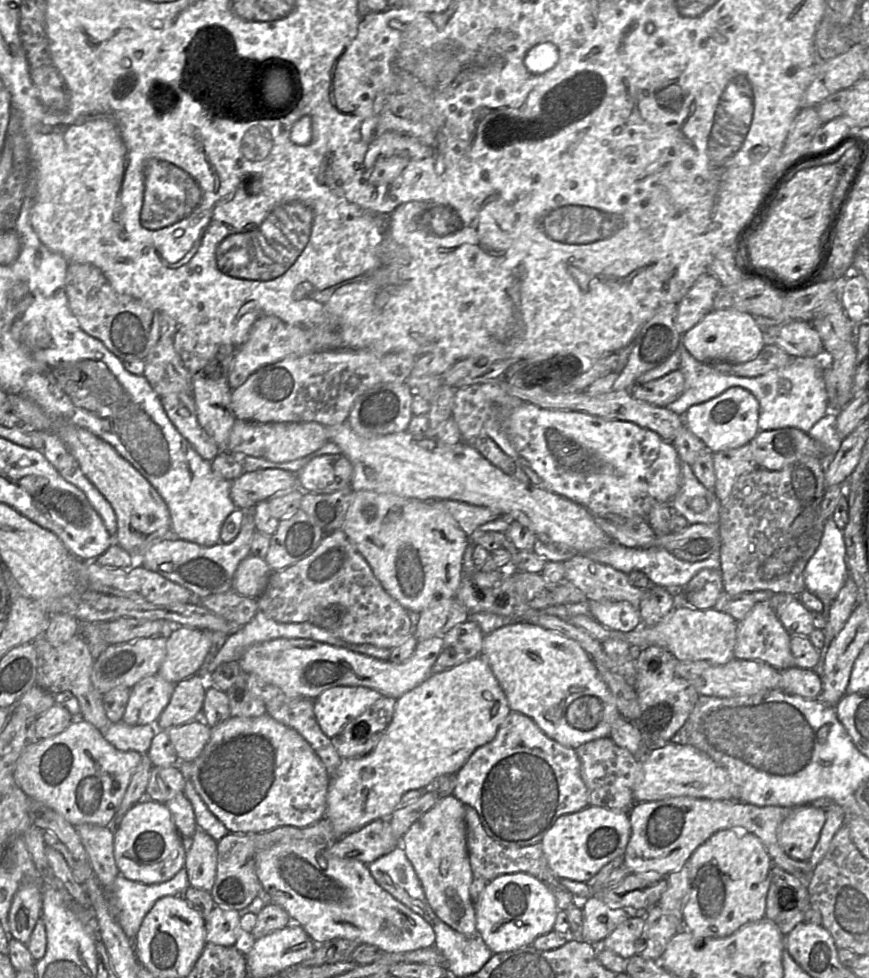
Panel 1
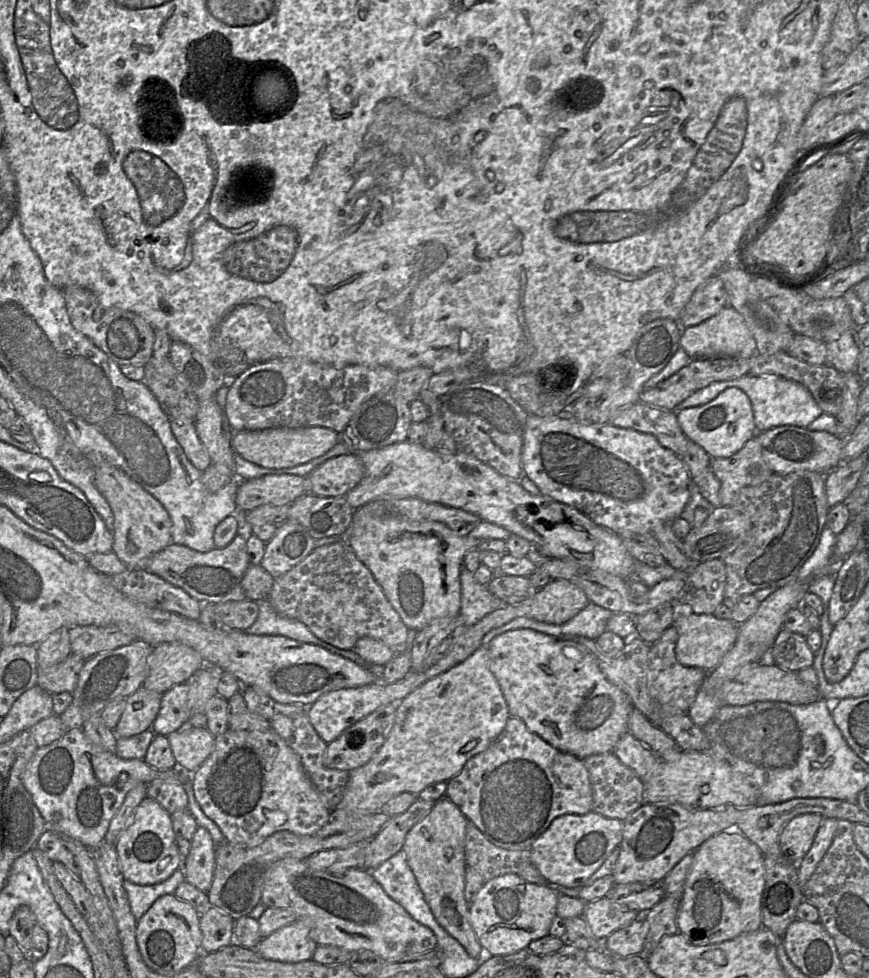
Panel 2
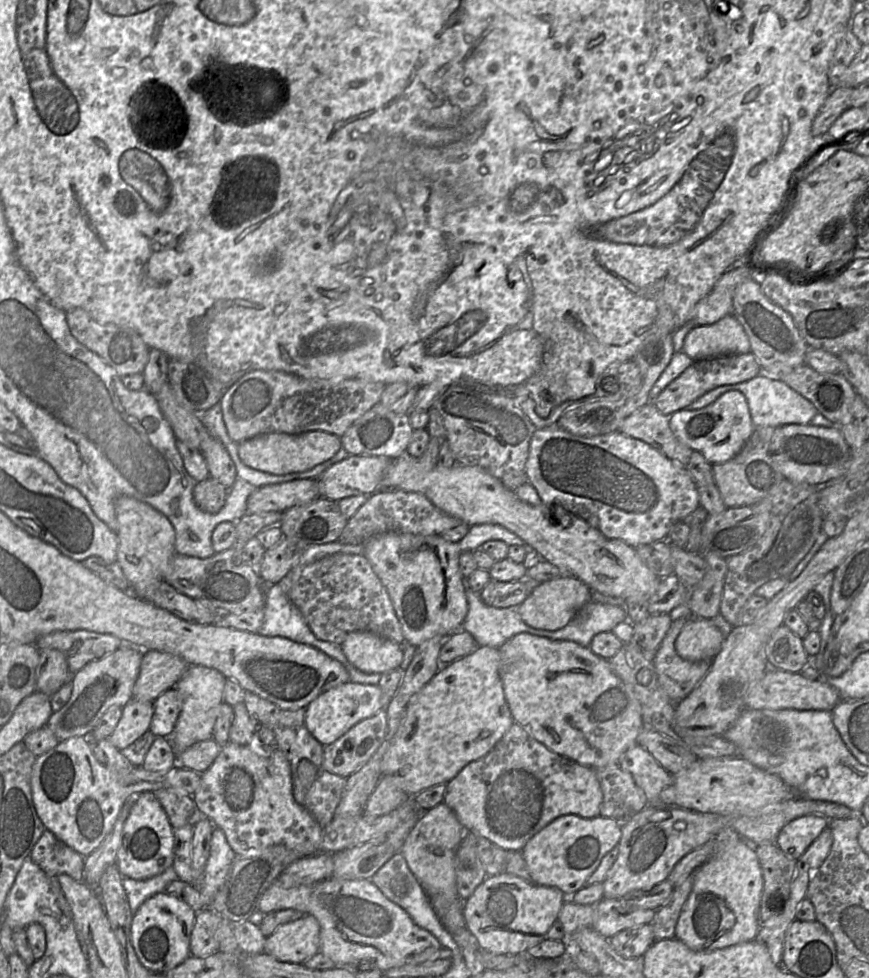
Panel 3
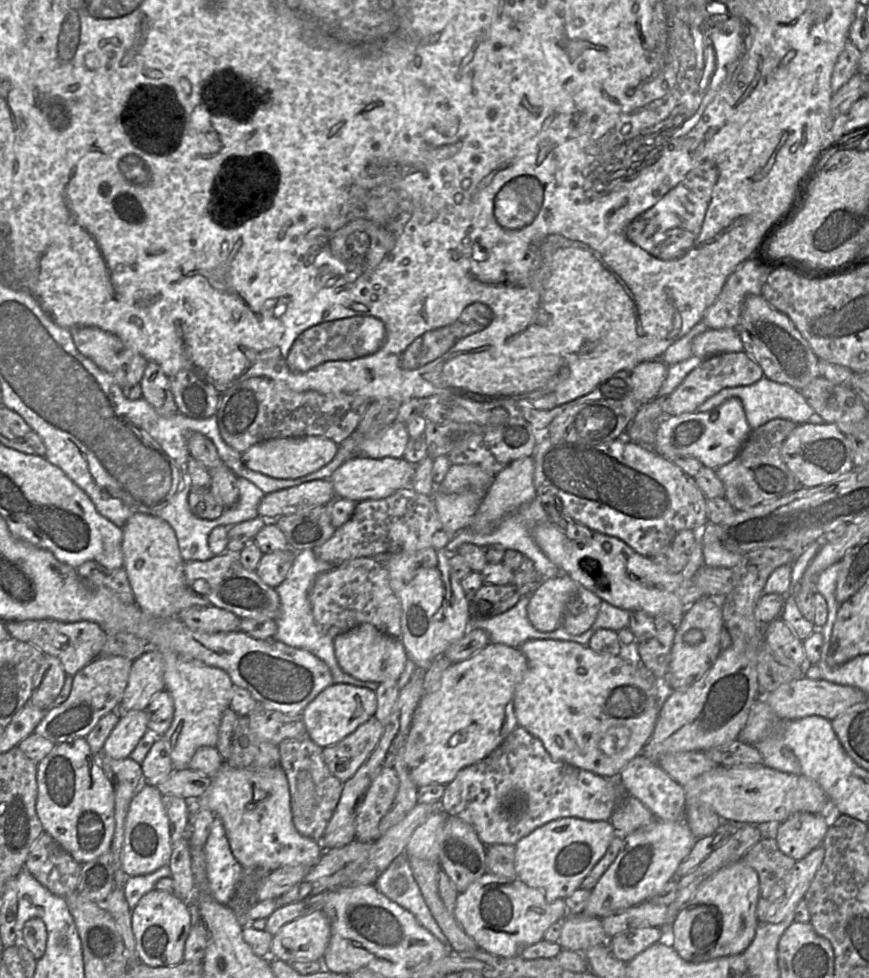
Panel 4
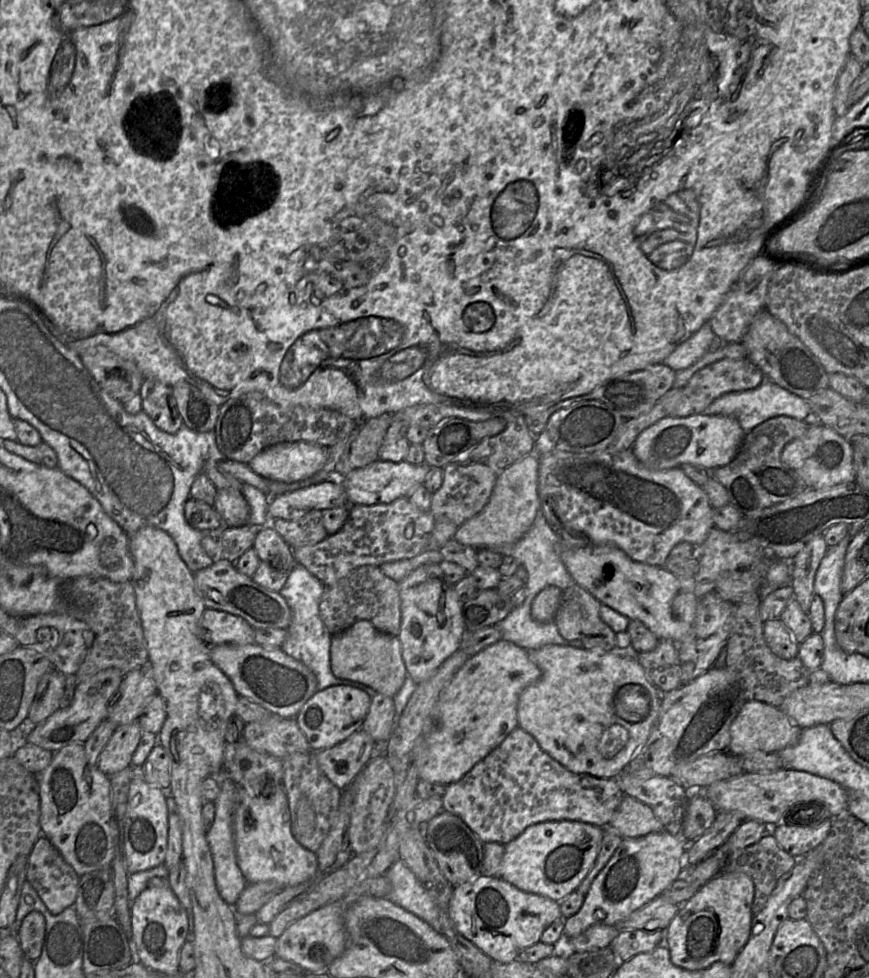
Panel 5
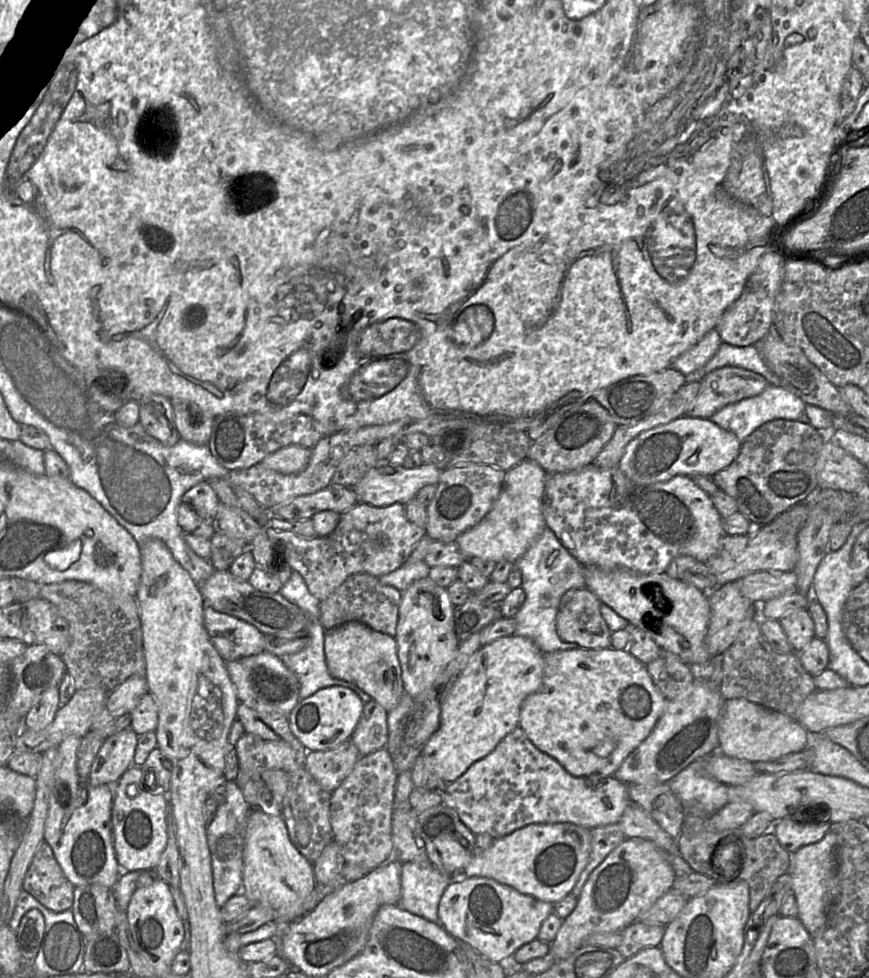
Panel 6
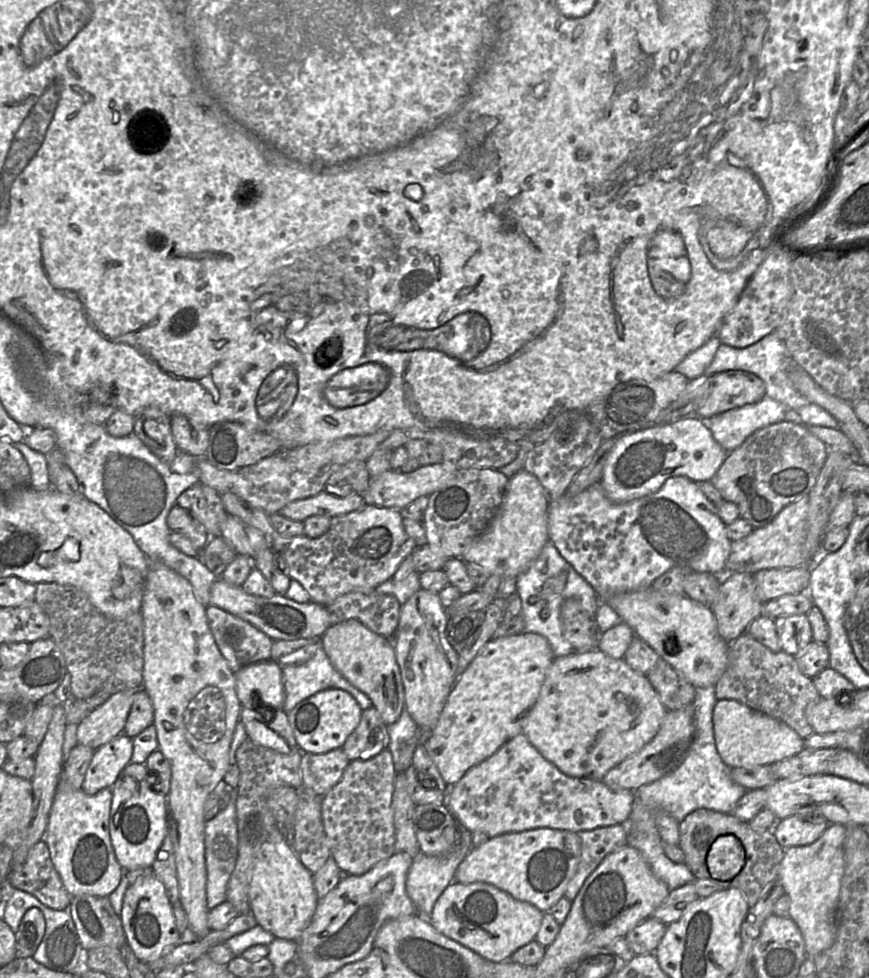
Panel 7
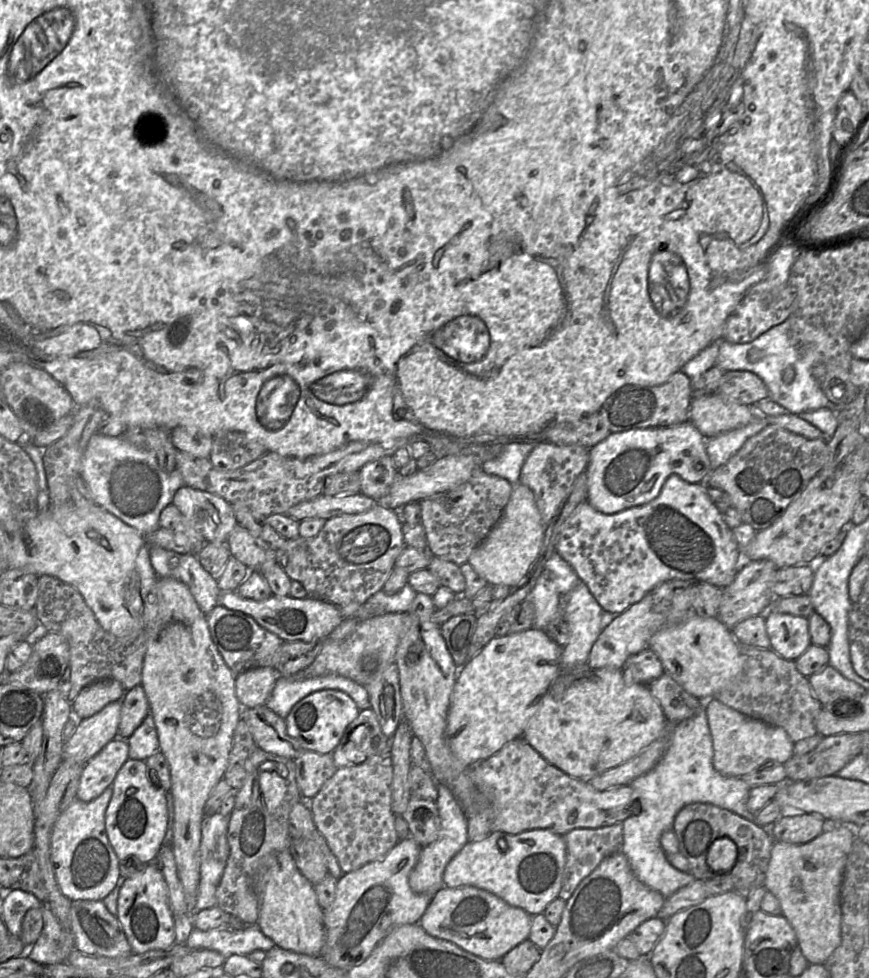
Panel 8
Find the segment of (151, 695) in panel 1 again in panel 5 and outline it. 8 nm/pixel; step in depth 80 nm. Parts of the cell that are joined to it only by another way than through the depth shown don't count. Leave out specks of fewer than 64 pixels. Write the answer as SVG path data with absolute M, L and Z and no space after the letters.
M137 720L117 726L99 754L97 768L110 776L132 765L132 756L140 742L142 732Z

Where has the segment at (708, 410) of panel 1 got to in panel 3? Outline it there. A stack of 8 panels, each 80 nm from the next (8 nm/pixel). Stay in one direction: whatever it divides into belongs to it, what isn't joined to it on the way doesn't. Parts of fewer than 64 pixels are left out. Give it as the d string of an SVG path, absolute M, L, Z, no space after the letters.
M729 391L712 404L698 410L679 410L670 416L670 429L676 438L694 451L700 452L712 465L732 459L756 429L752 423L745 396Z

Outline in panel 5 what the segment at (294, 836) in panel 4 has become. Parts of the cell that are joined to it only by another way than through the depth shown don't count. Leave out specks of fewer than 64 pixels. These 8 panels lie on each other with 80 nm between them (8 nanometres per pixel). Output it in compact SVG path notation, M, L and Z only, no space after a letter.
M237 785L234 838L237 863L248 884L275 881L283 887L292 887L312 880L319 873L317 854L304 848L292 834L291 815L284 787L264 798L250 795Z

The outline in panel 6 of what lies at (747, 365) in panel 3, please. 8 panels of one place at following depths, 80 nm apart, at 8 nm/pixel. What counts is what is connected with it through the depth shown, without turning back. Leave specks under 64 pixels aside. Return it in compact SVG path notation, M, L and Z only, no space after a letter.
M725 366L707 374L700 381L700 389L686 415L709 419L727 405L761 394L767 380L755 372Z

